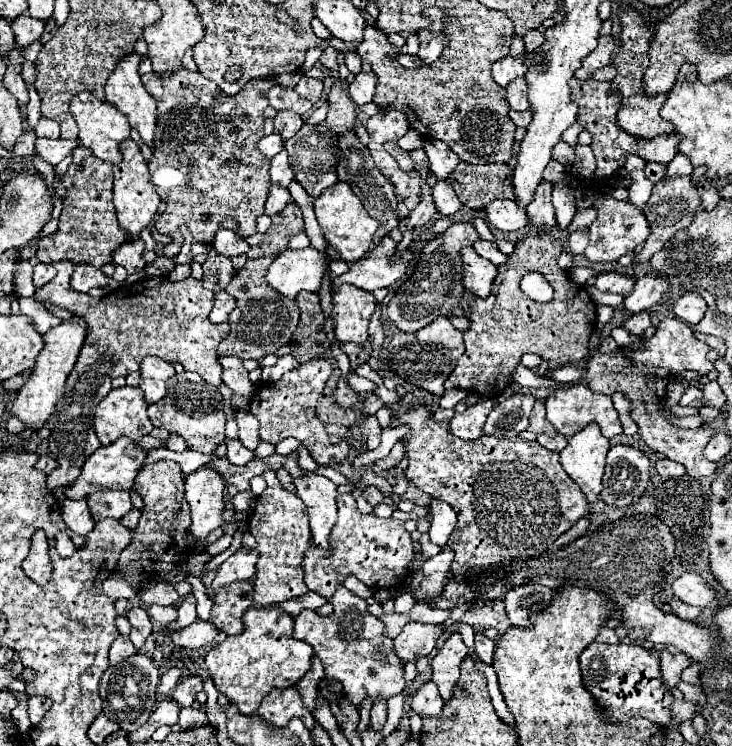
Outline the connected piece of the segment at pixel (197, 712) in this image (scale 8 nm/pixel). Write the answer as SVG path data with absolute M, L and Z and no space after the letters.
M202 706L199 708L182 708L178 723L184 730L205 725L205 714L202 710Z

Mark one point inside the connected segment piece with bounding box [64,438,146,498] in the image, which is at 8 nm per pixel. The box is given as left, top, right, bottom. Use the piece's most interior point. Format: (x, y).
(115, 466)

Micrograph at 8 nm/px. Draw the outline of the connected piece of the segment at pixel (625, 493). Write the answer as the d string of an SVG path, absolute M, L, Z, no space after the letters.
M612 446L606 456L602 494L600 498L616 508L632 504L648 484L650 462L646 454L632 446Z

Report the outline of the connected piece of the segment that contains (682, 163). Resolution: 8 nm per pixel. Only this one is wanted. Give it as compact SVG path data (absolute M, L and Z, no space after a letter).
M676 154L674 160L668 164L666 176L688 176L688 174L692 174L692 170L694 170L694 166L690 164L690 160L680 156L680 154Z

